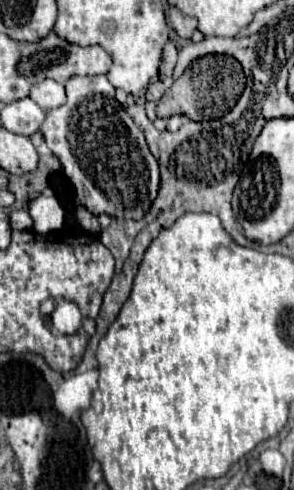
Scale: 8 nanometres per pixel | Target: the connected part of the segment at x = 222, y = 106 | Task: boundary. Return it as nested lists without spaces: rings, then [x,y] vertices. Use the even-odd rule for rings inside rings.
[[[209,54],[193,60],[189,68],[173,82],[173,86],[157,102],[157,116],[169,118],[173,114],[185,114],[197,122],[217,120],[237,104],[243,90],[245,90],[245,74],[241,64],[233,56]]]

